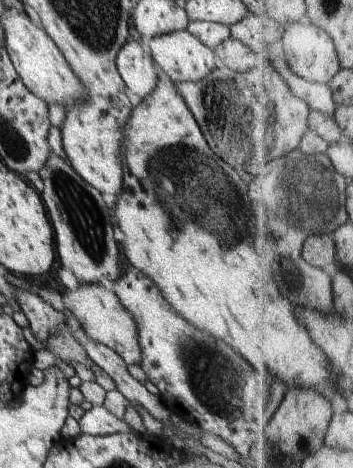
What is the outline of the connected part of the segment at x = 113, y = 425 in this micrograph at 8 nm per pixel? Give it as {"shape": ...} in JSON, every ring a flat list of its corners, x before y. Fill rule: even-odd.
{"shape":[[93,405,91,410,84,411,79,426,81,432,87,435,111,435,130,430,122,419,118,419,104,405]]}

